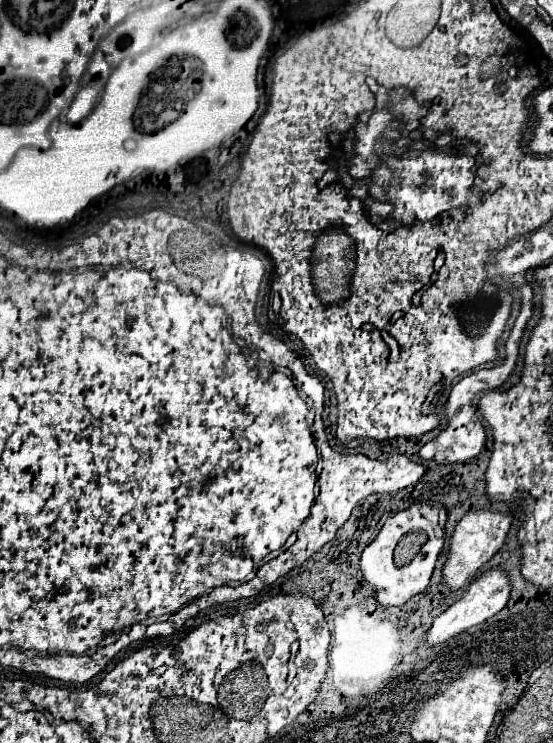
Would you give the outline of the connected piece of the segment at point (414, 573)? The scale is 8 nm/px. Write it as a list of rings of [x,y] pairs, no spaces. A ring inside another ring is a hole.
[[[422,501],[410,505],[404,511],[398,511],[384,523],[382,531],[364,549],[360,559],[360,569],[364,573],[364,579],[376,589],[378,605],[382,607],[404,605],[410,597],[422,593],[428,587],[434,565],[444,547],[446,519],[448,511],[442,503]]]

